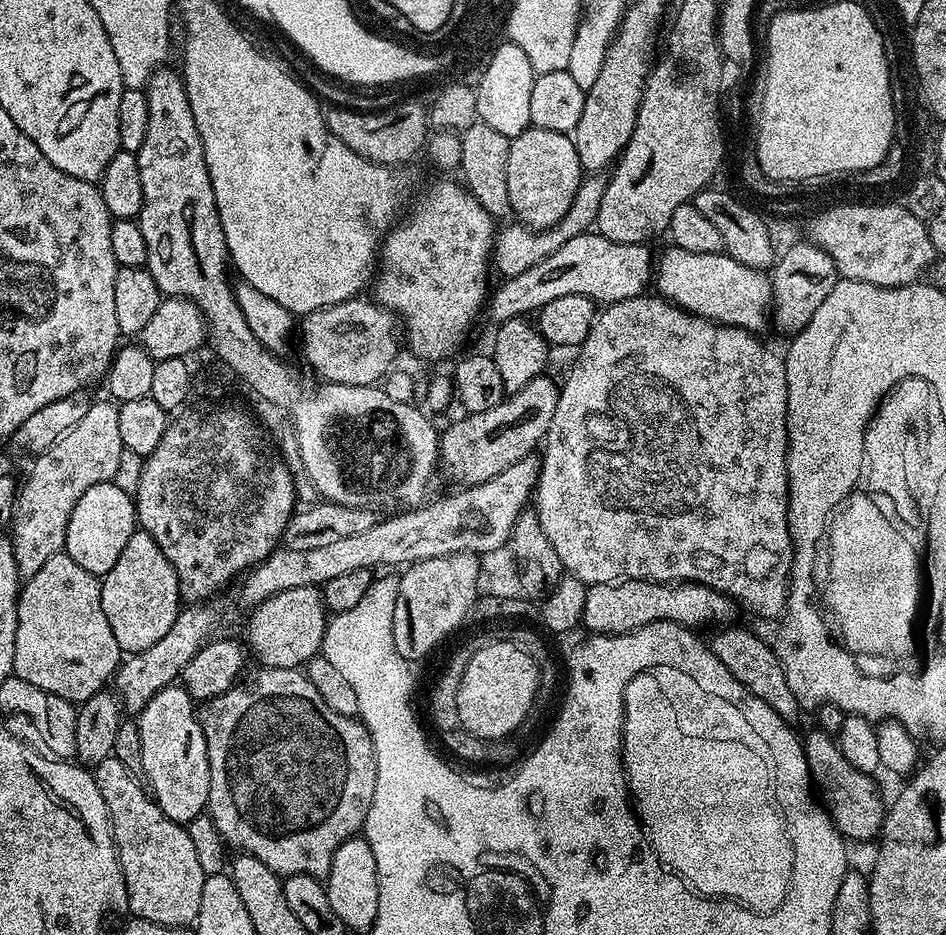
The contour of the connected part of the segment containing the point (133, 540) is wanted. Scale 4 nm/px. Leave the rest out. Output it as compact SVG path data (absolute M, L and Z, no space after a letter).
M143 530L132 535L118 562L114 562L114 570L102 577L100 593L106 622L110 622L110 630L114 630L114 639L124 654L150 650L150 646L159 642L170 631L170 626L174 626L182 607L174 566L170 566L158 542L154 542L154 538Z

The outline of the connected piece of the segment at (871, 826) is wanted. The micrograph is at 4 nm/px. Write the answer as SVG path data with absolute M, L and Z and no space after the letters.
M813 730L808 737L806 735L803 737L802 743L809 773L818 785L819 795L828 796L826 807L845 841L872 839L875 841L879 837L886 813L886 800L884 802L880 797L880 792L872 781L875 779L867 772L854 770L854 766L850 766L850 762L842 758L842 750L827 732Z

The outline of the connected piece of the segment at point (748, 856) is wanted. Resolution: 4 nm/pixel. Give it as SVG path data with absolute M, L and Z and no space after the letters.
M654 666L642 670L630 678L624 691L624 775L628 778L635 815L648 837L648 843L652 845L652 851L661 864L675 872L693 892L709 898L730 900L761 914L773 912L782 906L792 881L792 843L784 824L784 814L776 802L770 750L766 750L766 742L758 738L758 730L754 730L754 726L742 718L733 704L720 696L706 694L706 690L702 690L694 678L682 674L682 670L674 670L674 666Z

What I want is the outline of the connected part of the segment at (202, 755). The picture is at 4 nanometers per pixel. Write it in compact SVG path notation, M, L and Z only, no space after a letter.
M184 686L163 688L158 694L154 694L154 698L150 698L148 705L138 714L138 723L142 734L140 768L148 775L147 787L151 795L162 810L162 814L166 814L166 818L170 818L175 824L191 825L191 820L205 815L210 794L210 762L206 750L206 738L202 734L194 699Z

